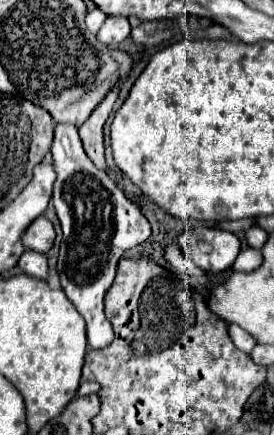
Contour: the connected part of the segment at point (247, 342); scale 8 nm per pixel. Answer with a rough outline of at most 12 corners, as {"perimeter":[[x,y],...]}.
{"perimeter":[[229,325],[229,337],[245,353],[257,345],[239,325]]}

